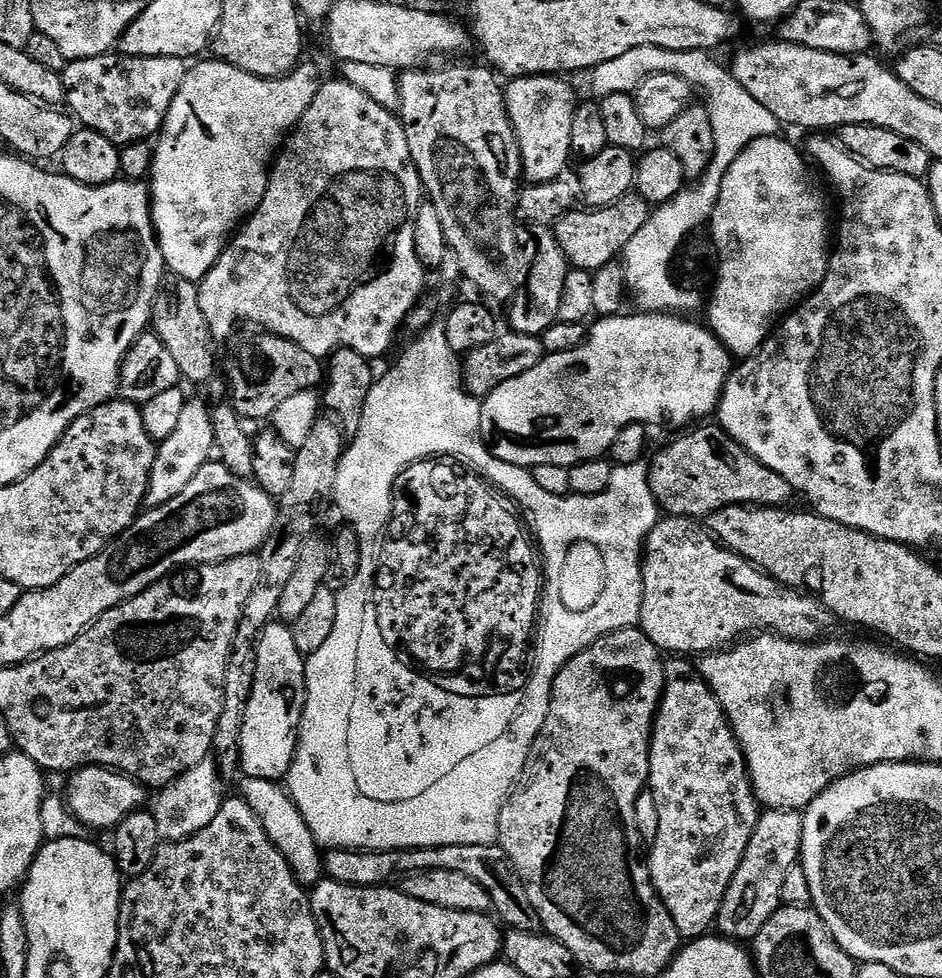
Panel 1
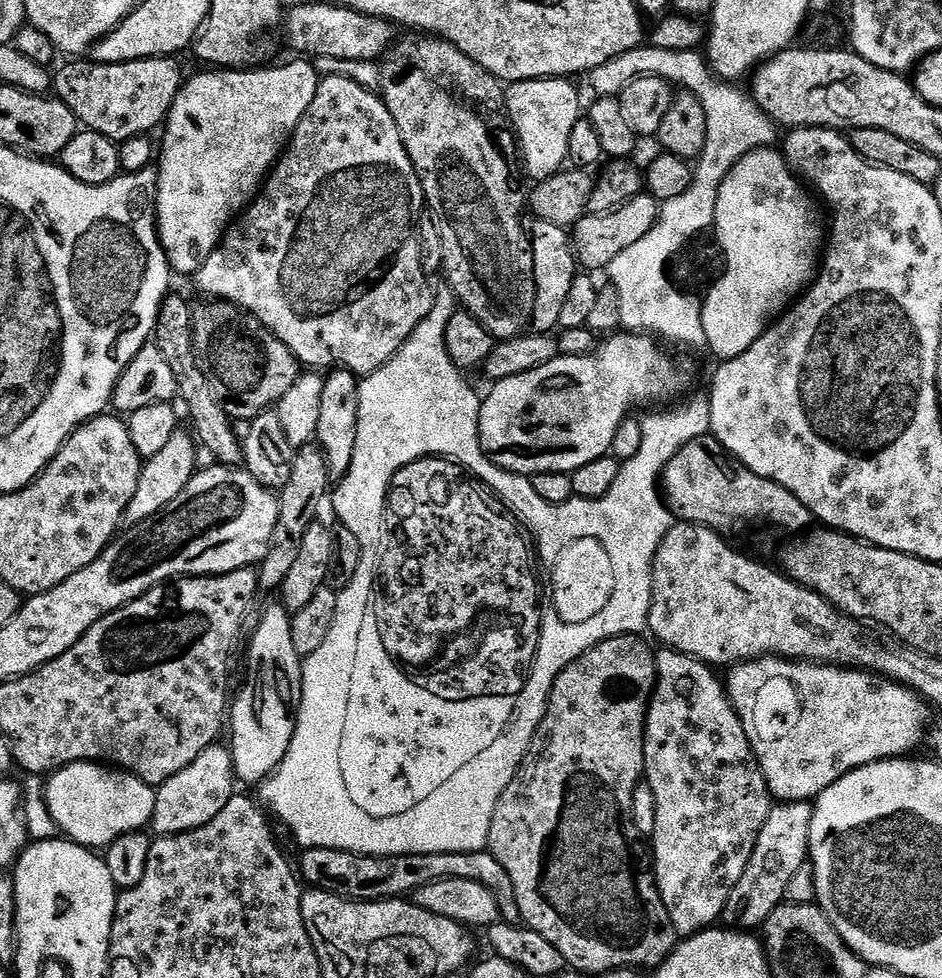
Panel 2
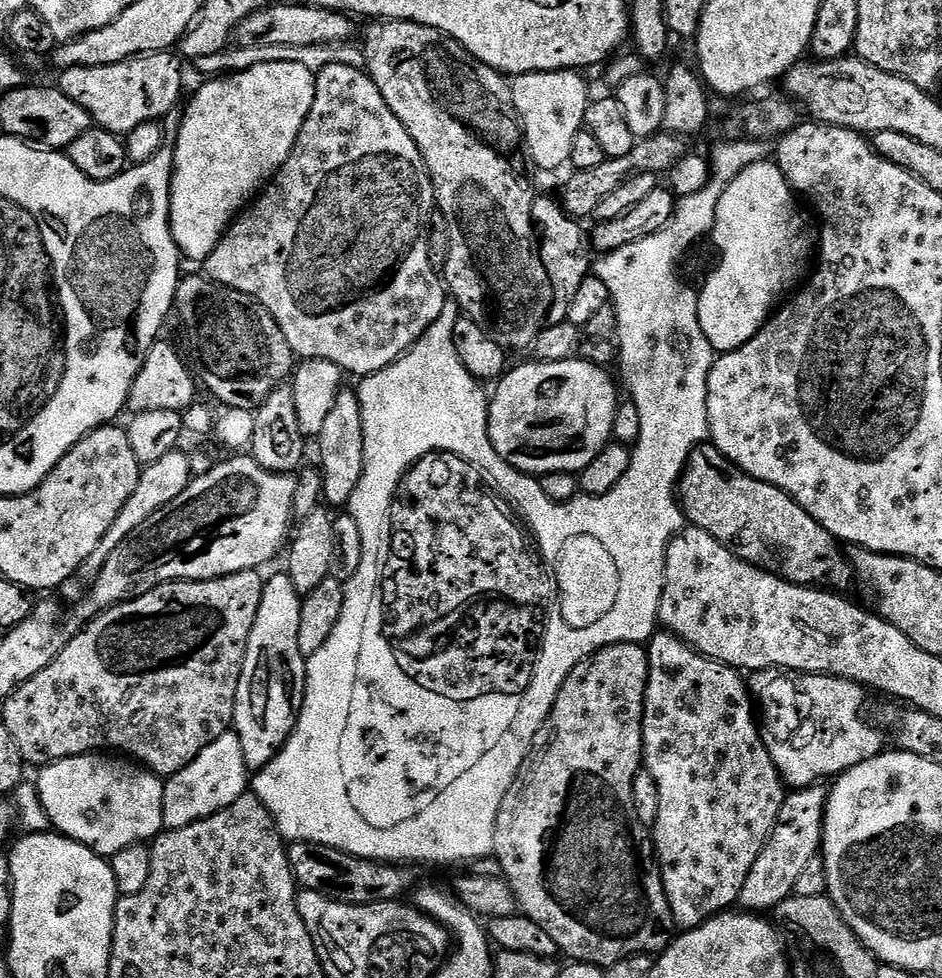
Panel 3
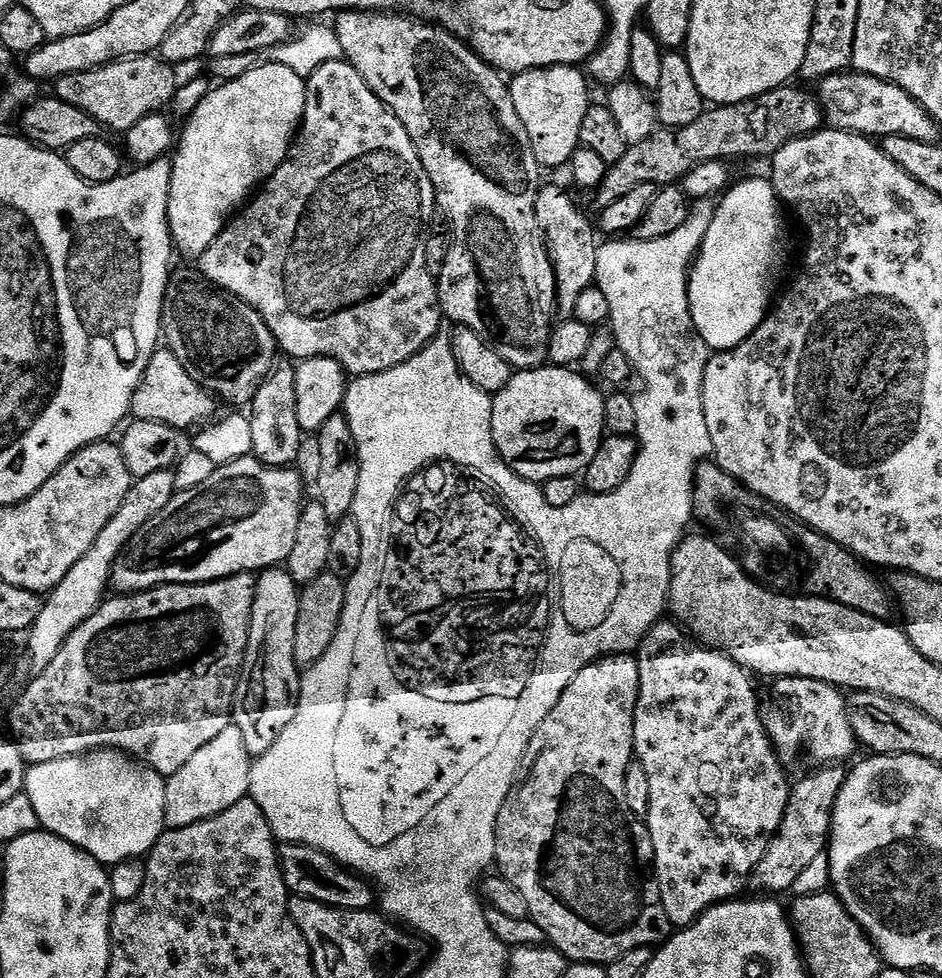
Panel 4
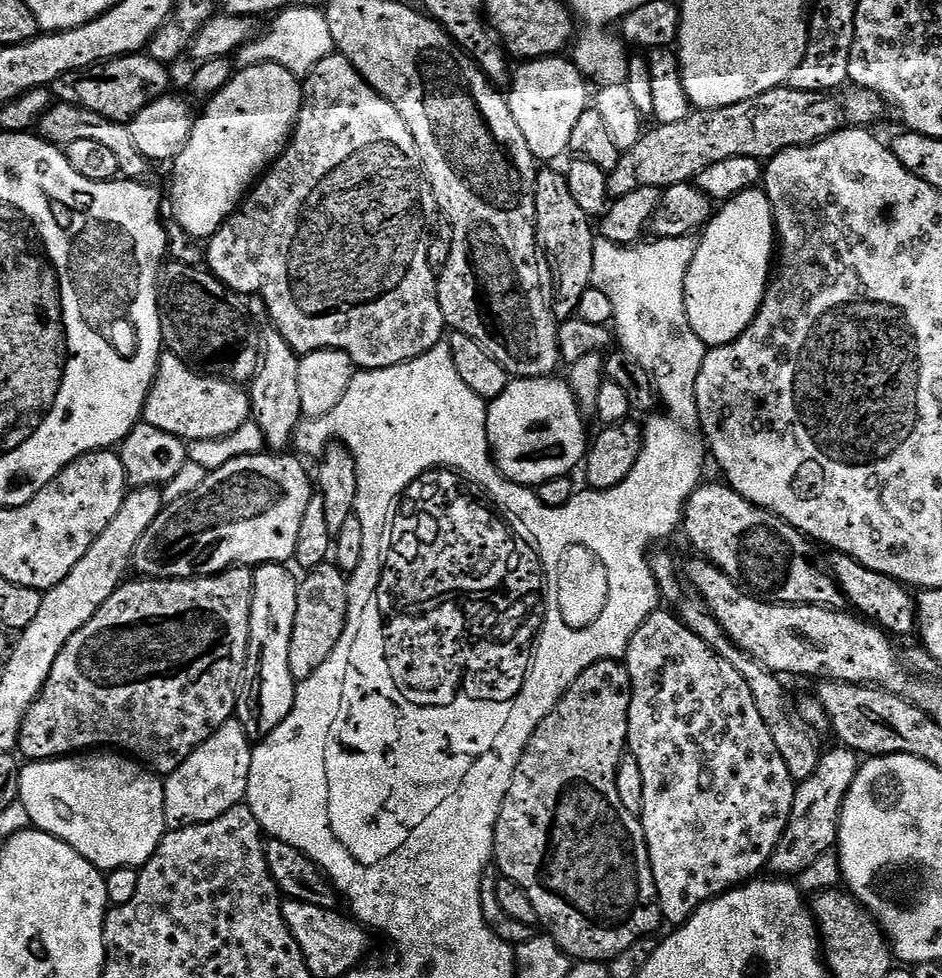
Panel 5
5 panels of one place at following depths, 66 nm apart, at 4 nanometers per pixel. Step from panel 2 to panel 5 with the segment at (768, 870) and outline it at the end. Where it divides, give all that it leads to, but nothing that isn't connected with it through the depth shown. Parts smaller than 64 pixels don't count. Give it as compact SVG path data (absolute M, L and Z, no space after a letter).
M835 746L823 753L818 770L810 778L799 781L794 794L794 806L790 810L790 822L778 842L770 861L770 868L777 877L796 878L808 866L813 866L823 855L837 847L840 835L840 811L850 786L862 763L861 757L852 749Z

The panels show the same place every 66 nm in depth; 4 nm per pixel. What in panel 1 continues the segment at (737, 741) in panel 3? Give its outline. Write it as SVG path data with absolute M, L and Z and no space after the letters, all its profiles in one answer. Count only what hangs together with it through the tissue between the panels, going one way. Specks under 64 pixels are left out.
M672 658L664 665L664 693L660 709L656 711L656 720L652 723L648 775L648 788L658 805L658 838L651 841L652 856L650 852L646 863L652 873L656 895L666 910L670 910L670 918L674 918L674 926L678 926L678 934L691 942L713 931L722 898L726 898L726 890L734 874L738 874L738 866L742 866L742 854L746 854L754 826L758 826L760 821L762 805L752 789L744 752L734 730L728 725L718 698L702 678L699 667L688 660L691 659Z

